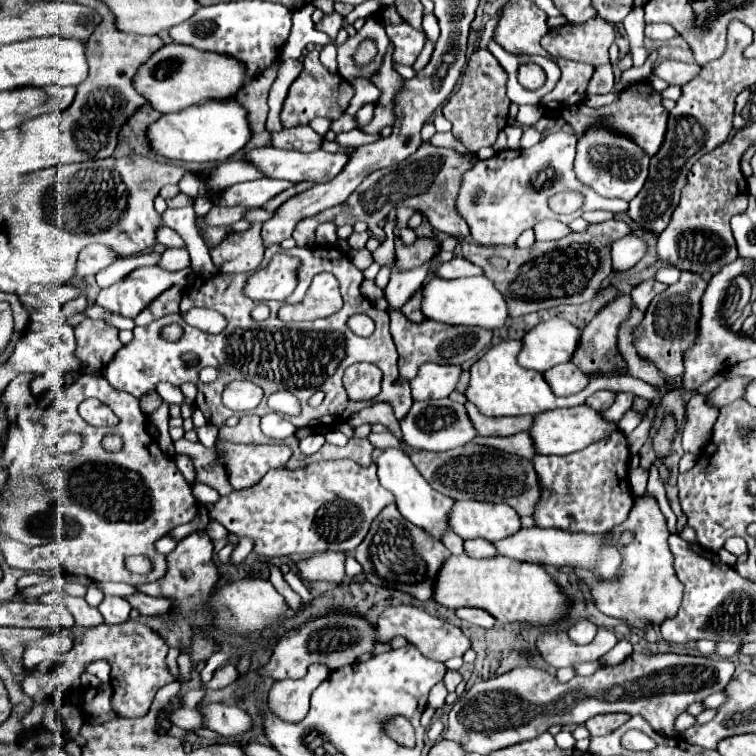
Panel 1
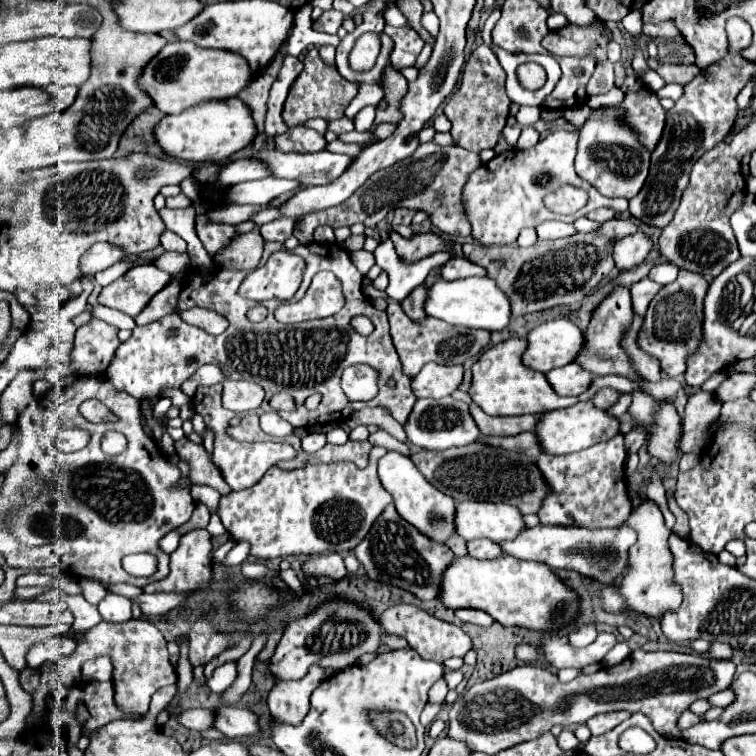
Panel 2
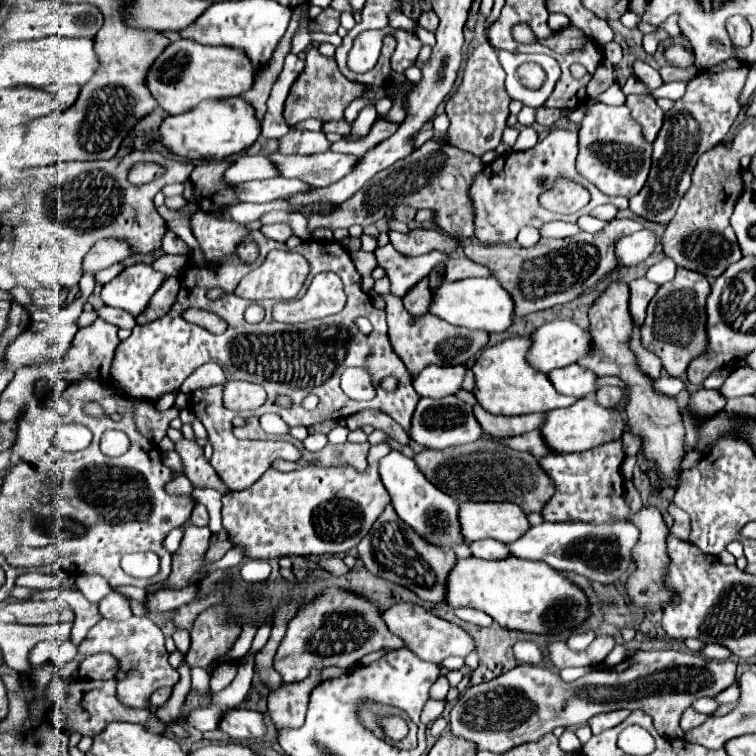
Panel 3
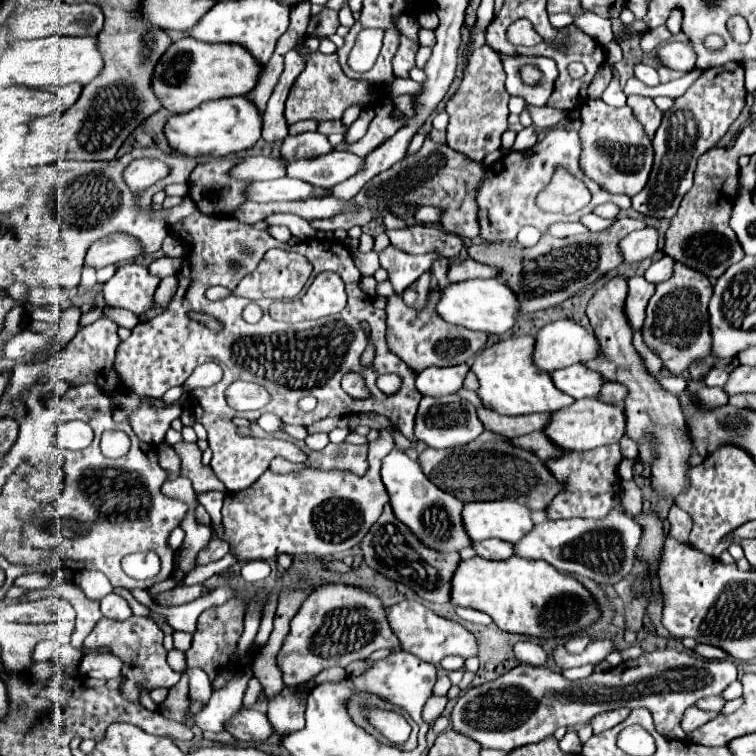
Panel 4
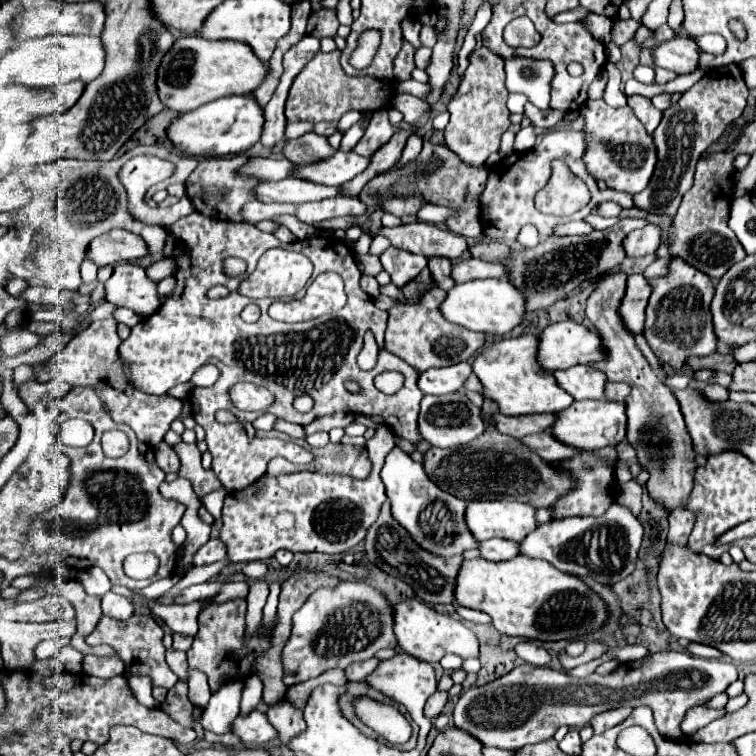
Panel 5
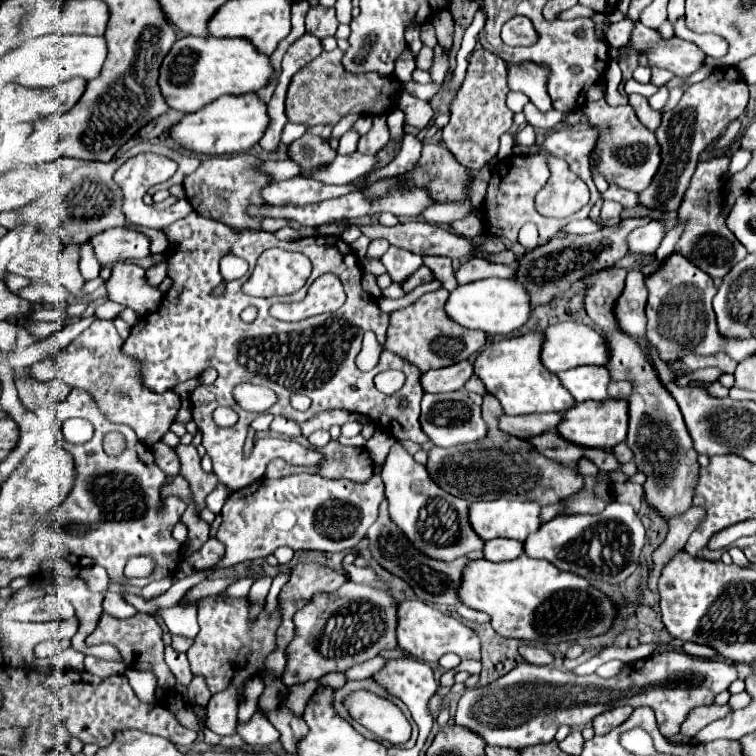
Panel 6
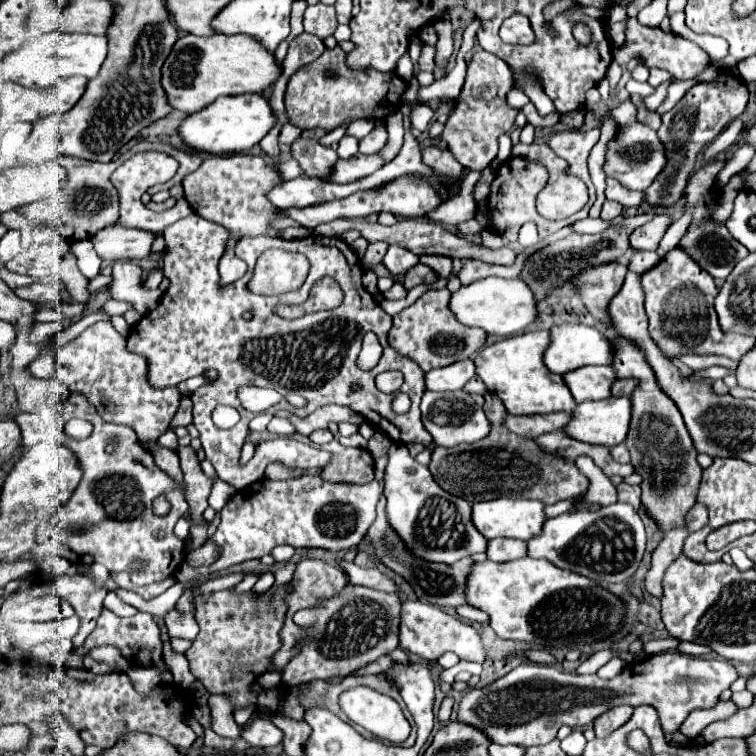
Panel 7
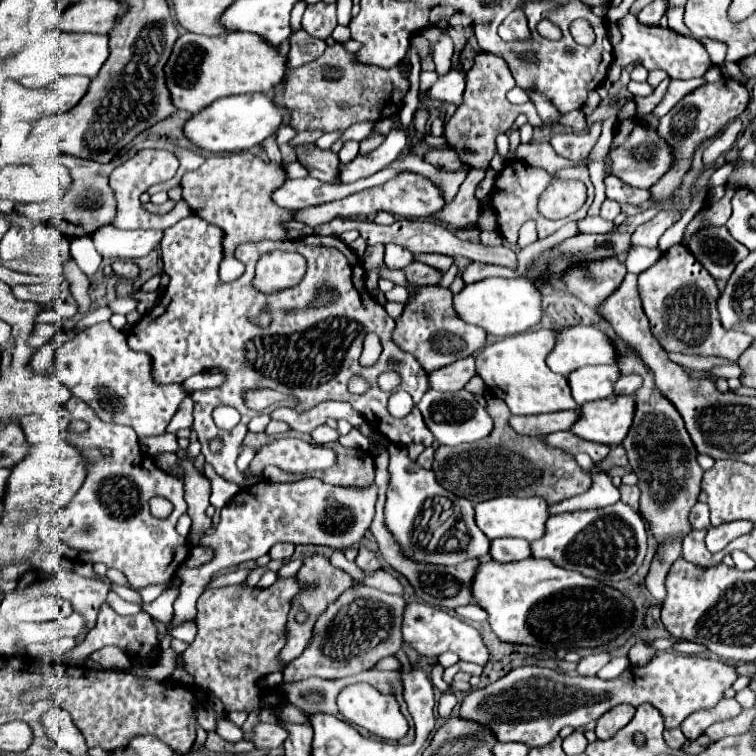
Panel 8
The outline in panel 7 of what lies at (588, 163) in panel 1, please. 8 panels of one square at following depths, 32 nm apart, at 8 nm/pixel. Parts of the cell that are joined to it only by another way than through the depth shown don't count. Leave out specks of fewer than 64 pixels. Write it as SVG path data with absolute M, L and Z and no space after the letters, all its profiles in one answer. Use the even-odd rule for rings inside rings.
M600 100L594 106L588 106L586 112L600 118L600 124L610 120L610 118L616 122L616 134L610 138L608 148L606 148L606 158L604 158L606 176L618 180L628 190L640 190L640 192L646 190L666 164L664 146L660 144L656 132L638 122L636 108L630 102L624 102L624 104L616 106L616 108L610 108L604 100Z

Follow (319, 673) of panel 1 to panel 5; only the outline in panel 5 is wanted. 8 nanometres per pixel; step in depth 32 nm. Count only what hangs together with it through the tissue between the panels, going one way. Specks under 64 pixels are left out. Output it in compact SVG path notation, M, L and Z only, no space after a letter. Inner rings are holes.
M280 698L278 702L274 702L268 712L266 712L270 724L276 728L282 744L288 744L288 740L292 736L296 736L298 732L302 732L306 728L304 718L302 718L302 710L296 708L288 698Z

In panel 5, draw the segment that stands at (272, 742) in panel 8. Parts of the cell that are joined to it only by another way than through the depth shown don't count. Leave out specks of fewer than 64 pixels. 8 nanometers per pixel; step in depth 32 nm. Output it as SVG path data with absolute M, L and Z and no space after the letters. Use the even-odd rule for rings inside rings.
M252 710L248 716L236 716L232 732L246 744L266 744L276 736L276 730L268 722L266 714Z

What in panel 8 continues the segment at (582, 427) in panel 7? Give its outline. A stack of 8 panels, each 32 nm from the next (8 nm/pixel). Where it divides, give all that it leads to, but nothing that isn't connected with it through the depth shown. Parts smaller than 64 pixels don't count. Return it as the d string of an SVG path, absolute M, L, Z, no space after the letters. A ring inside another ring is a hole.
M610 396L586 402L576 410L578 420L572 424L570 432L588 442L606 446L622 444L632 424L632 410L634 400L630 396Z

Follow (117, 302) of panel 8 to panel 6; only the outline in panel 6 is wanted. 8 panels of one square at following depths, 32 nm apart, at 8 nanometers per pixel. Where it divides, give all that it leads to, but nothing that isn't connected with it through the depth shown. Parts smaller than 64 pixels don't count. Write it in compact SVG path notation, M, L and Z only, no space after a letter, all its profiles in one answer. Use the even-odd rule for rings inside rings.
M107 300L105 304L99 306L95 312L98 319L113 319L124 309L121 304Z

